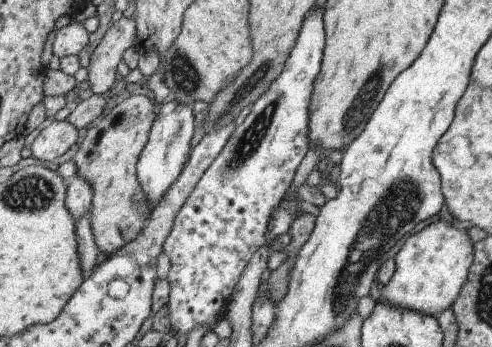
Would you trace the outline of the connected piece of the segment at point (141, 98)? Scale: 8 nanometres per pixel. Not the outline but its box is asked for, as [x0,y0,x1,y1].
[72,90,157,256]

